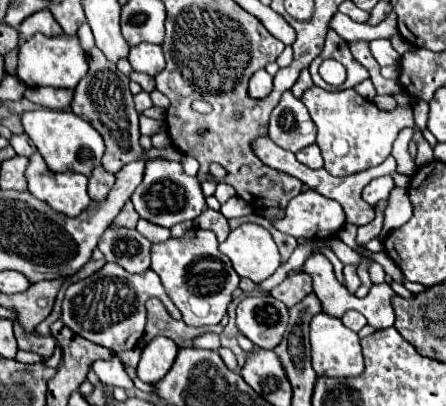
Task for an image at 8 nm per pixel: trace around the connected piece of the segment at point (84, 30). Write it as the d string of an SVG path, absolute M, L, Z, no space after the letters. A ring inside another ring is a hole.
M84 23L84 25L78 29L78 39L80 39L84 51L90 51L90 49L94 47L94 37L92 37L92 33L90 33L88 23Z

